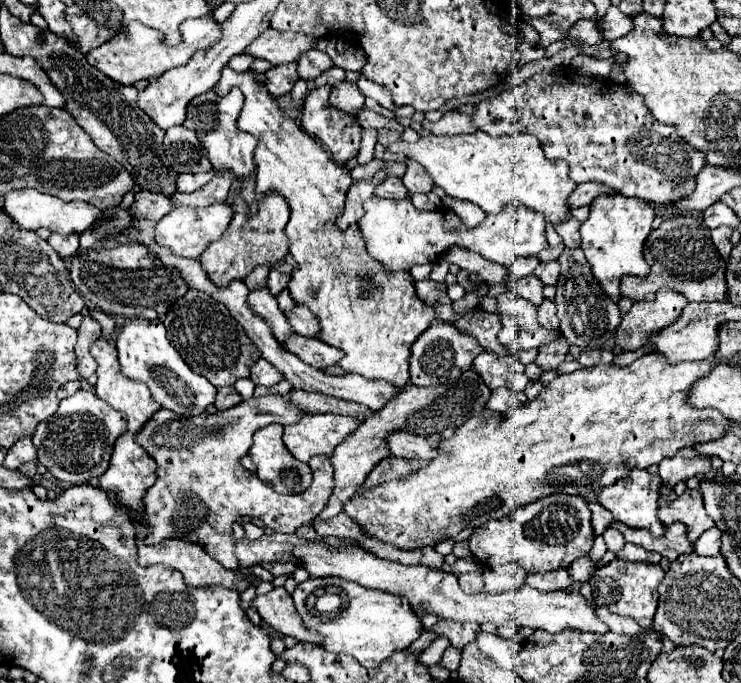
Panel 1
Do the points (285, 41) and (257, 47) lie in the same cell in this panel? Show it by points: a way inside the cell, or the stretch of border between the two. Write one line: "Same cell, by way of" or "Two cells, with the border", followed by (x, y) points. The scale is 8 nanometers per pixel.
Same cell, by way of (271, 45)

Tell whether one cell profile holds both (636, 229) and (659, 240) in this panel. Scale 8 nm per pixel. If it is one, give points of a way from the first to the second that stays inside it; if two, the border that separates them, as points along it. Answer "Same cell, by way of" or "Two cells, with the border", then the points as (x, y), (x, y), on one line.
Two cells, with the border (622, 296), (620, 283), (624, 277), (645, 277), (651, 273), (650, 264), (644, 255), (644, 247), (652, 230)

